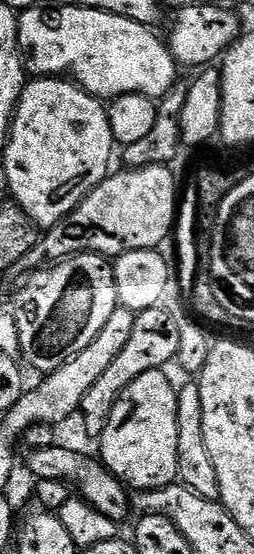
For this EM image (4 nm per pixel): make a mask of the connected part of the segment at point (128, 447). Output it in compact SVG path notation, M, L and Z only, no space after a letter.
M163 370L142 373L138 381L131 383L122 397L118 397L110 421L106 421L106 429L99 438L98 455L108 474L115 475L125 487L136 493L170 487L178 479L178 391L175 386L172 388L171 381L164 374Z

